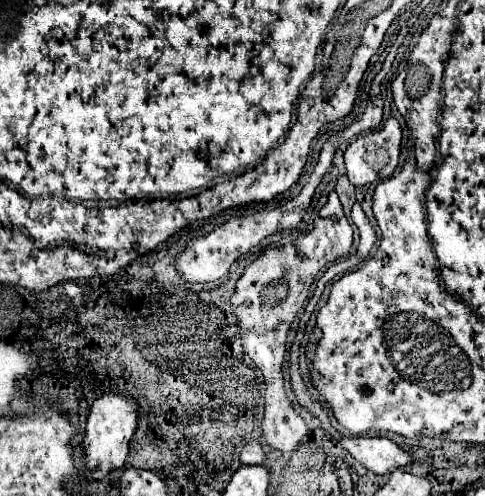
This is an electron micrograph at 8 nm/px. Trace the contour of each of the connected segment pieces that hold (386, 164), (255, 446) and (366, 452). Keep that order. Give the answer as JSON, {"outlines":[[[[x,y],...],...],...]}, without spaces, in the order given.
{"outlines":[[[[390,117],[380,129],[364,133],[358,139],[354,139],[344,151],[344,163],[346,163],[346,173],[350,183],[356,187],[362,187],[362,185],[372,185],[374,181],[384,181],[392,177],[398,167],[400,143],[402,143],[402,129],[394,117]]],[[[258,441],[248,443],[240,453],[240,461],[246,465],[262,465],[264,457],[266,457],[266,453],[262,449],[262,443],[258,443]]],[[[342,437],[340,445],[376,475],[386,475],[410,463],[410,455],[384,437]]]]}

